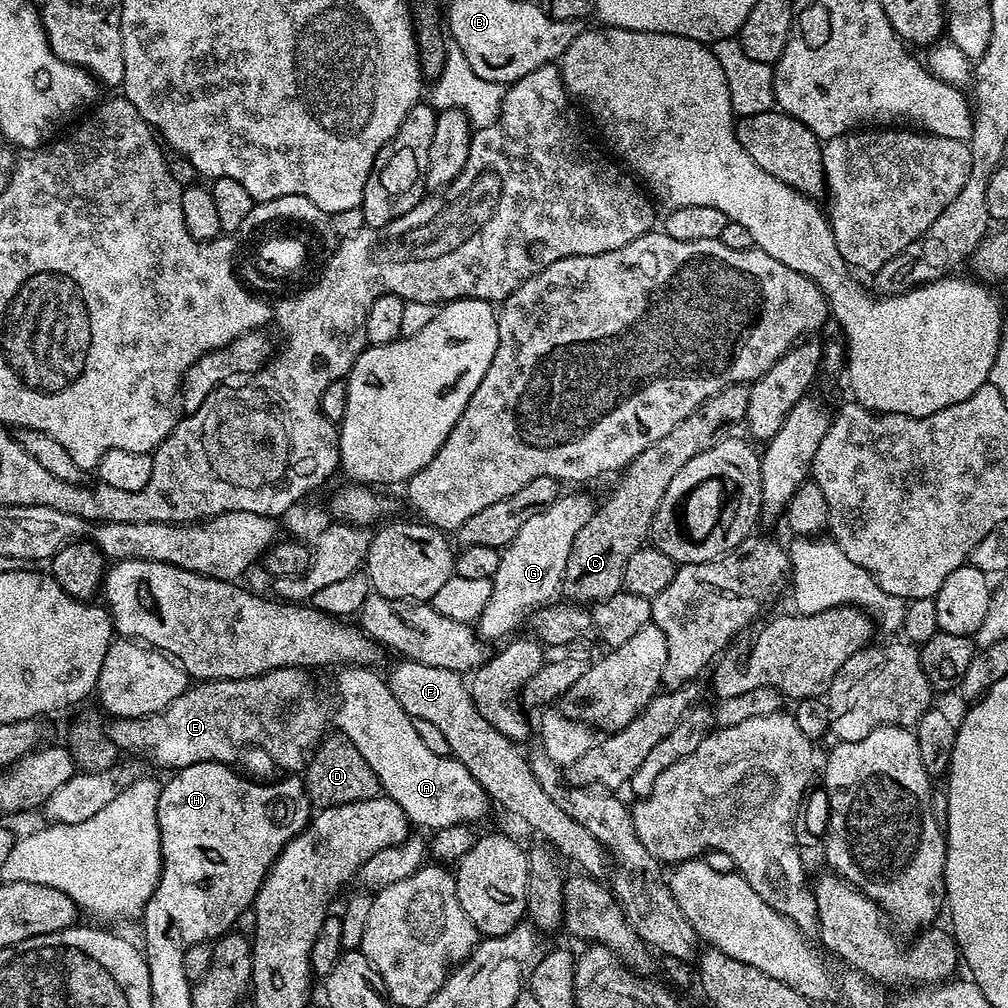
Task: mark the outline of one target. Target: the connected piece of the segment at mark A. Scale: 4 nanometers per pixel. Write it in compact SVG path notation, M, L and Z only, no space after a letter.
M344 666L336 676L336 692L340 701L334 704L334 724L340 727L339 735L349 740L366 758L366 764L374 770L383 795L389 796L408 816L413 825L421 824L427 830L445 828L455 824L468 824L472 820L480 820L488 812L490 799L461 761L452 756L439 756L429 750L422 738L418 738L418 730L414 730L414 719L398 704L394 694L388 688L387 679L383 675L372 672L368 666Z

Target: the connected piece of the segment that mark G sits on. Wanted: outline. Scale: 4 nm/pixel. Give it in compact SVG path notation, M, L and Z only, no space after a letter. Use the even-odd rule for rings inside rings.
M562 494L522 525L522 530L501 551L498 570L491 579L490 602L486 602L486 610L482 610L478 621L479 635L485 641L511 637L522 616L547 605L555 597L552 595L561 591L566 558L570 558L578 530L586 526L593 511L594 504L586 497Z

